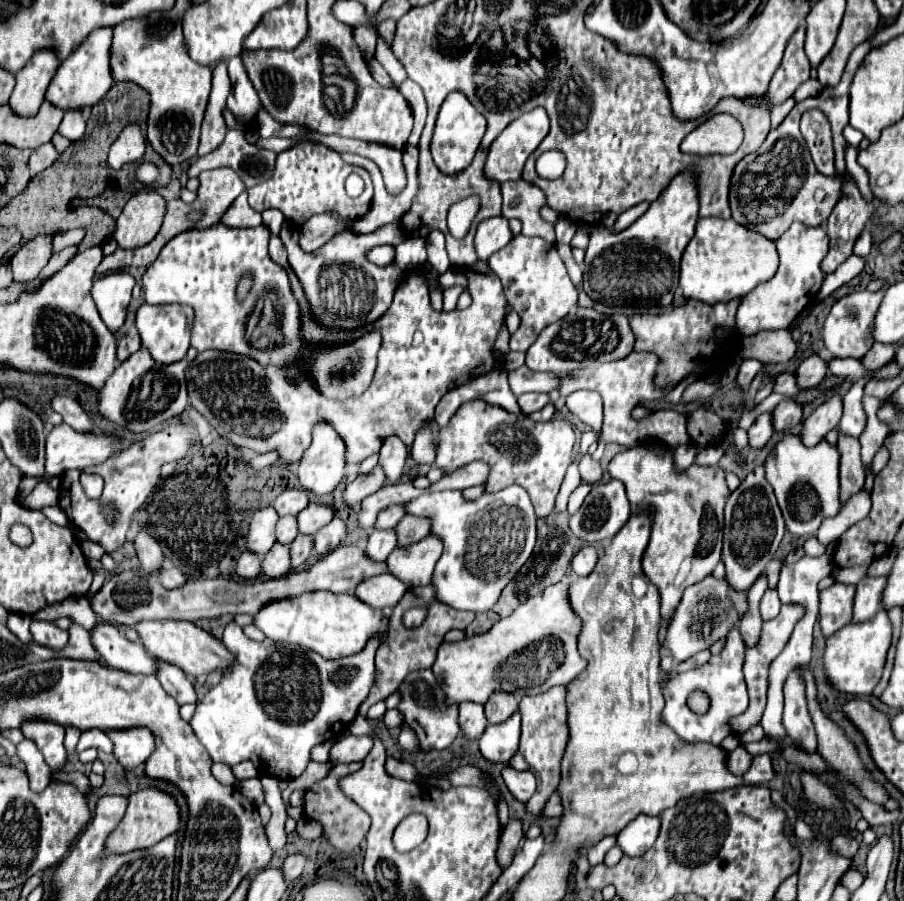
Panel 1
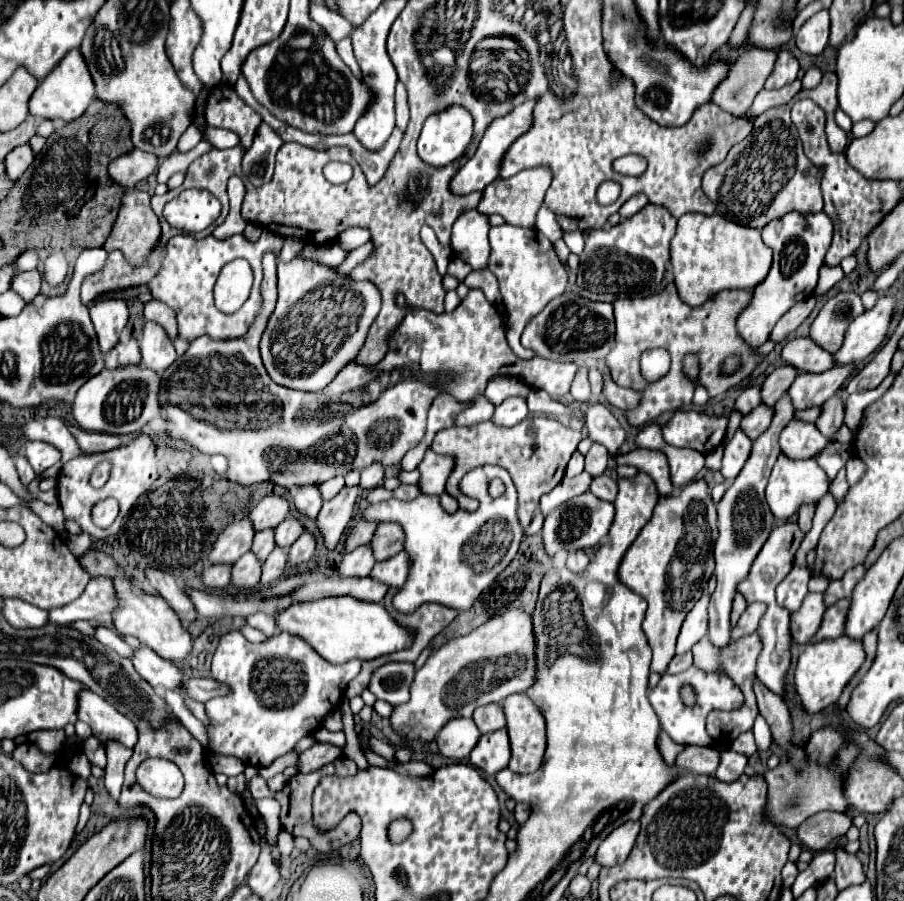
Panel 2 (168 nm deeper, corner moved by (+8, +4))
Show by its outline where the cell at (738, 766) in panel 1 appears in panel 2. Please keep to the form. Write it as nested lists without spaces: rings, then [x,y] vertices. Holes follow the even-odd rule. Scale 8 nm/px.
[[[685,746],[679,752],[675,766],[681,772],[695,772],[695,774],[715,774],[719,766],[719,752],[709,746]]]

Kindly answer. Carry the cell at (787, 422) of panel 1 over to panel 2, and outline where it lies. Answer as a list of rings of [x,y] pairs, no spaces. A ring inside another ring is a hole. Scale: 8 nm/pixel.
[[[759,404],[751,414],[747,414],[743,420],[741,420],[741,430],[745,434],[749,434],[749,440],[757,440],[771,424],[771,418],[773,418],[773,408],[765,406],[765,404]]]

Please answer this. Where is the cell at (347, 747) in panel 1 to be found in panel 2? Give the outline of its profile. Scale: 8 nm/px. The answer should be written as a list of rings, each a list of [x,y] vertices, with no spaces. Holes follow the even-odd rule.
[[[313,744],[309,746],[305,752],[299,754],[299,760],[297,760],[297,772],[301,774],[309,774],[317,768],[323,768],[325,764],[333,762],[337,756],[341,756],[341,750],[337,746],[331,746],[331,744]]]

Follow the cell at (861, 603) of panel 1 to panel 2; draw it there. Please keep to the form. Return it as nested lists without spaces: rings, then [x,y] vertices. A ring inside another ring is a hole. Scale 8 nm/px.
[[[839,600],[837,604],[833,604],[831,608],[825,610],[825,616],[821,620],[821,628],[817,630],[817,636],[811,642],[817,640],[829,640],[829,638],[837,638],[843,634],[845,628],[845,618],[847,618],[847,610],[849,610],[849,600]]]

